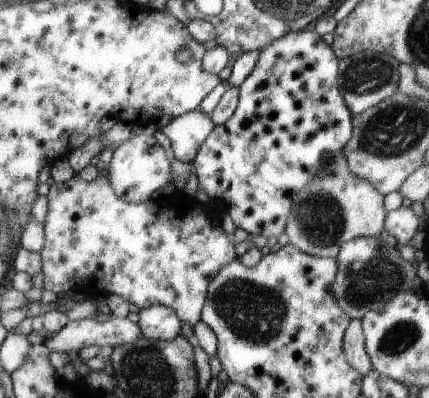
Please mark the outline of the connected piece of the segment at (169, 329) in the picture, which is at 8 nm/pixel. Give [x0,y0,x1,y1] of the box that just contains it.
[138,304,180,340]

